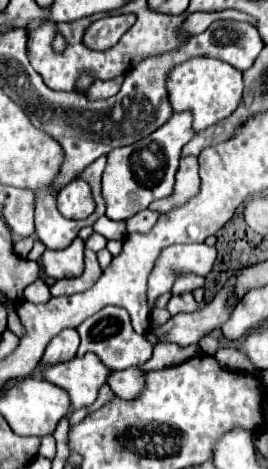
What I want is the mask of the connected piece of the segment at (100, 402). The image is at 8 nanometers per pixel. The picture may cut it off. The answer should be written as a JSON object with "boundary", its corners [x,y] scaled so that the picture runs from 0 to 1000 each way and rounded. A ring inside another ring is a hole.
{"boundary":[[[384,821],[369,832],[366,846],[358,855],[332,868],[332,881],[347,881],[347,876],[362,876],[373,872],[392,859],[403,859],[422,849],[422,834],[407,825],[407,821]]]}

